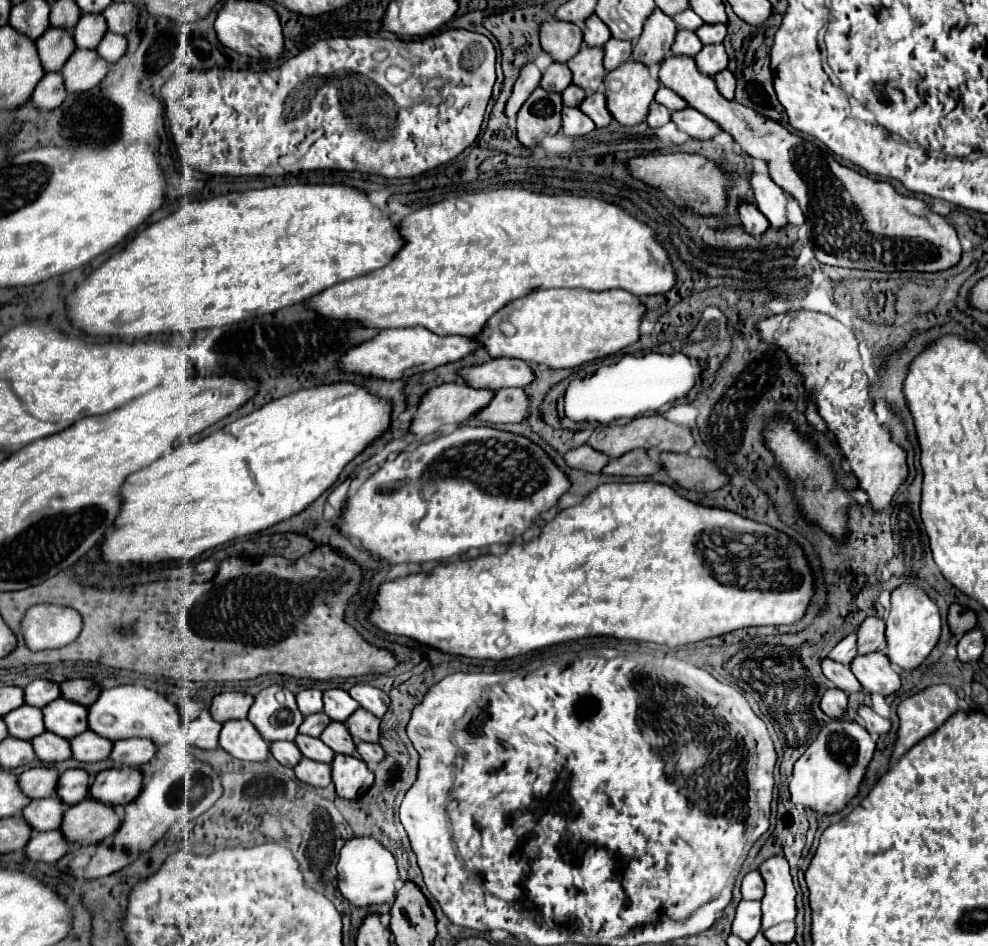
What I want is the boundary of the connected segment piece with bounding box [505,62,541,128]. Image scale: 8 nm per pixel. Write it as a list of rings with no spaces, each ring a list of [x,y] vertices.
[[[533,62],[525,64],[513,86],[513,94],[505,106],[505,116],[509,120],[509,128],[515,128],[515,116],[519,112],[519,108],[525,104],[525,100],[531,96],[531,92],[539,86],[539,80],[541,80],[539,68]]]

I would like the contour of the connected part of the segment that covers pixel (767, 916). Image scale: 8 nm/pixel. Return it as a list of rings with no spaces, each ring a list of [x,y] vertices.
[[[771,856],[759,866],[759,874],[765,880],[765,896],[761,900],[763,930],[795,920],[795,886],[789,874],[789,864],[783,856]]]

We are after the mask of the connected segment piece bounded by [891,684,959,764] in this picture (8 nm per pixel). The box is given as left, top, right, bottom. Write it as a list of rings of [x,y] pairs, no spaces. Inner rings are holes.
[[[935,684],[929,686],[913,696],[909,696],[907,700],[903,700],[897,706],[897,714],[899,714],[899,730],[897,730],[897,740],[893,746],[893,754],[891,754],[891,764],[895,764],[911,746],[915,746],[919,740],[923,740],[925,736],[929,736],[933,730],[937,730],[953,712],[957,712],[957,694],[953,692],[951,686],[947,684]]]

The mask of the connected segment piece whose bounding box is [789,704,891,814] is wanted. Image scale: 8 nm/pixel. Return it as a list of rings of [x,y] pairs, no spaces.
[[[859,706],[859,718],[865,722],[865,730],[855,720],[831,720],[823,726],[817,740],[805,750],[805,754],[795,762],[793,776],[789,780],[791,800],[803,808],[811,808],[821,814],[835,814],[845,808],[845,804],[859,792],[865,768],[873,758],[875,740],[871,736],[887,734],[891,728],[889,718],[881,718],[869,706]]]

